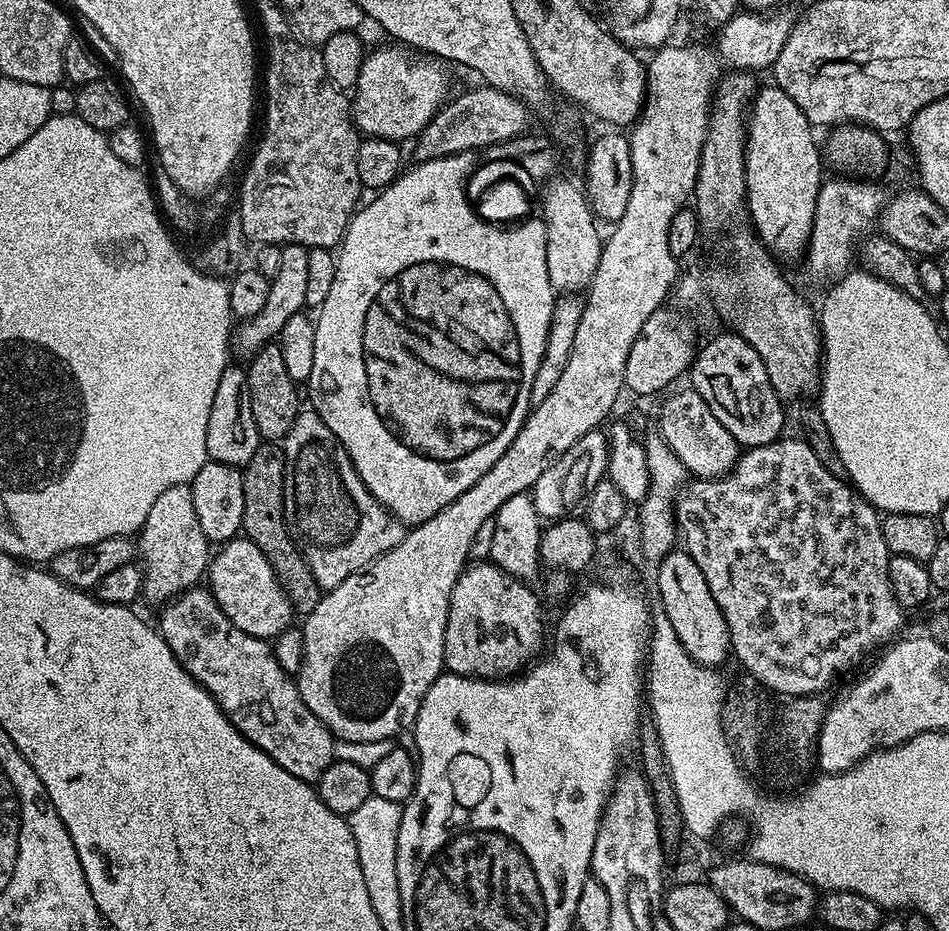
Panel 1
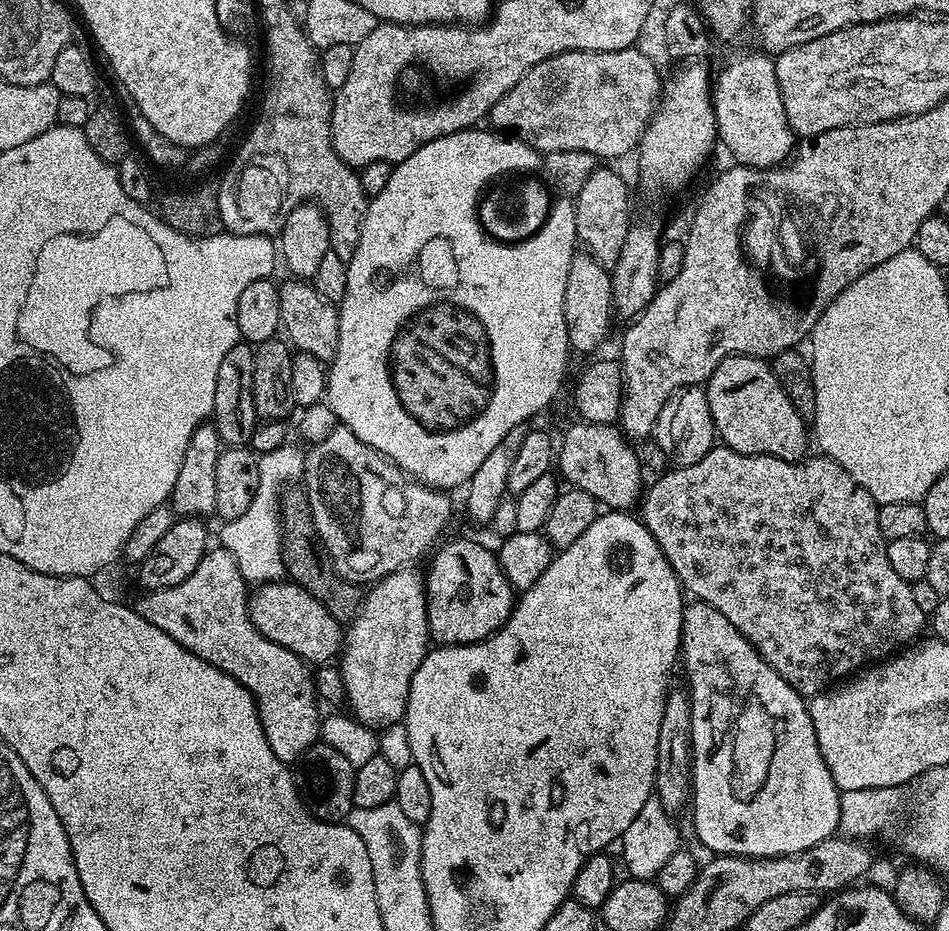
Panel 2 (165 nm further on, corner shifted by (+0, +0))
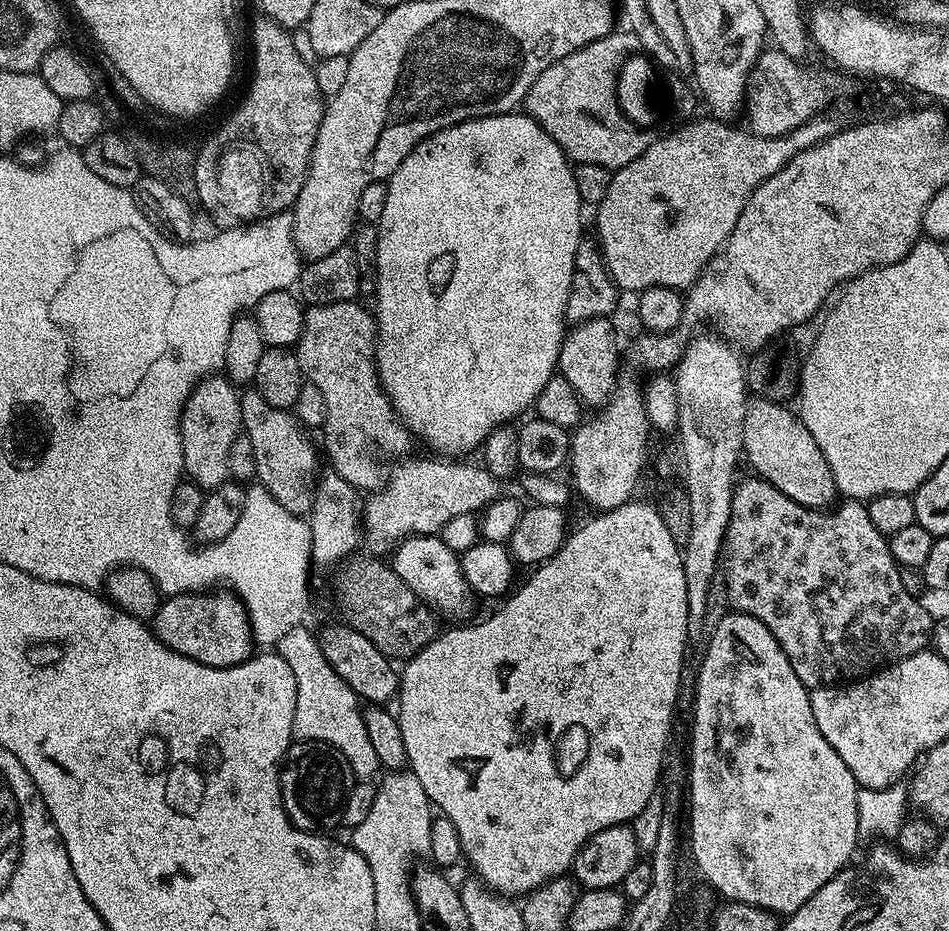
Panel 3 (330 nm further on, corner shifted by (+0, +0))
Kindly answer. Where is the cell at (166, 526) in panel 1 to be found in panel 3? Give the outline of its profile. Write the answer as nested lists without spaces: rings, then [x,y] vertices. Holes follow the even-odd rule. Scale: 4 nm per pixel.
[[[213,374],[200,381],[188,395],[180,412],[180,437],[187,479],[205,490],[217,488],[229,479],[228,455],[234,438],[241,435],[240,396],[233,381]]]

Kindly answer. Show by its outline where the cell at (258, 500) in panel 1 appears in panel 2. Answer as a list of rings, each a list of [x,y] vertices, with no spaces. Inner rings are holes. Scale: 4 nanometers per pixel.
[[[289,487],[279,497],[279,502],[280,523],[284,534],[284,541],[282,542],[284,571],[290,577],[291,583],[300,584],[310,594],[314,594],[314,598],[318,598],[318,602],[322,602],[322,606],[326,606],[326,610],[330,610],[330,614],[334,614],[336,620],[341,622],[355,620],[362,607],[361,585],[351,584],[349,580],[343,580],[332,569],[331,563],[318,551],[318,541],[310,514],[308,496],[303,487]]]

